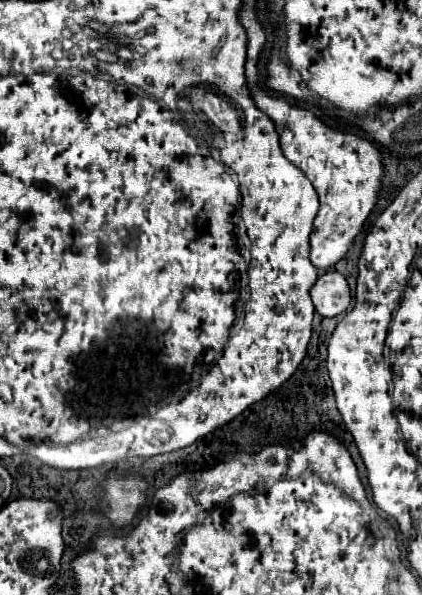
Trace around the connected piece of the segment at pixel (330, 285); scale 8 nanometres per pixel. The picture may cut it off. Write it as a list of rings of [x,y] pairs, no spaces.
[[[326,272],[322,274],[310,290],[314,308],[322,316],[338,316],[350,304],[350,288],[342,274]]]

